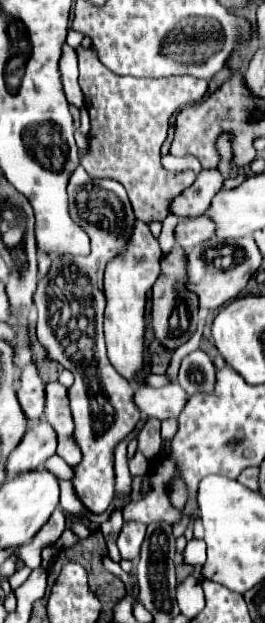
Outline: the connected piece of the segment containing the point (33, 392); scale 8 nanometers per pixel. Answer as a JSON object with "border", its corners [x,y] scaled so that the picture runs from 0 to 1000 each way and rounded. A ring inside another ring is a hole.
{"border":[[[109,581],[64,616],[64,639],[109,674],[147,674],[170,655],[170,615],[155,610],[125,581]]]}

